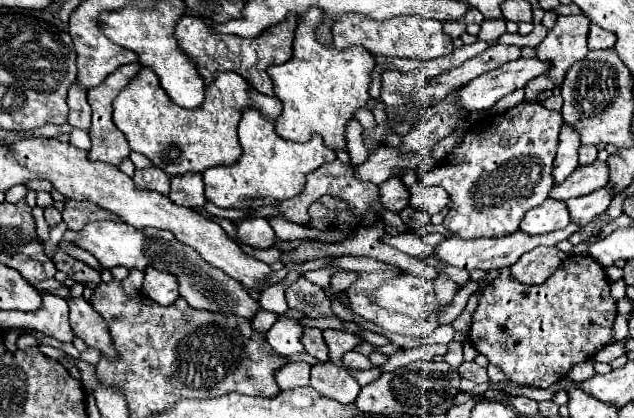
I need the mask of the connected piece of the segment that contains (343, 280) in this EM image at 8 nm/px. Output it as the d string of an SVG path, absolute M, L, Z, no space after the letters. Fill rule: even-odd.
M337 272L331 276L331 286L325 288L325 294L331 298L339 292L345 292L349 284L353 284L355 280L357 280L357 272Z

